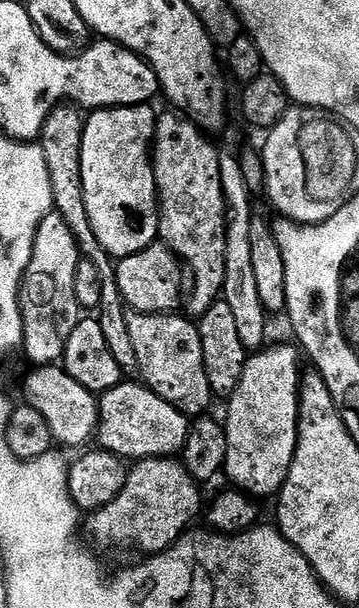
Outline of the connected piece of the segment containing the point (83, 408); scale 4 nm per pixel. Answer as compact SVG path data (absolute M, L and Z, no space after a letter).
M41 365L33 369L25 379L25 391L29 394L28 402L31 406L47 417L47 425L51 425L51 433L58 444L77 447L89 438L94 438L99 418L98 396L79 385L75 377L67 374L64 366Z

